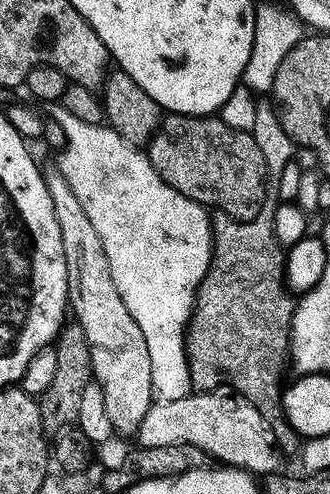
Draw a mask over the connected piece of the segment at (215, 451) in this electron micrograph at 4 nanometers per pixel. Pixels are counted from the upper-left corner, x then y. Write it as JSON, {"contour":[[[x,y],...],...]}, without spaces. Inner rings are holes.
{"contour":[[[217,386],[213,390],[190,392],[186,398],[170,402],[154,401],[135,435],[141,446],[195,444],[218,463],[247,471],[254,476],[276,474],[282,469],[283,455],[267,420],[238,390]]]}

